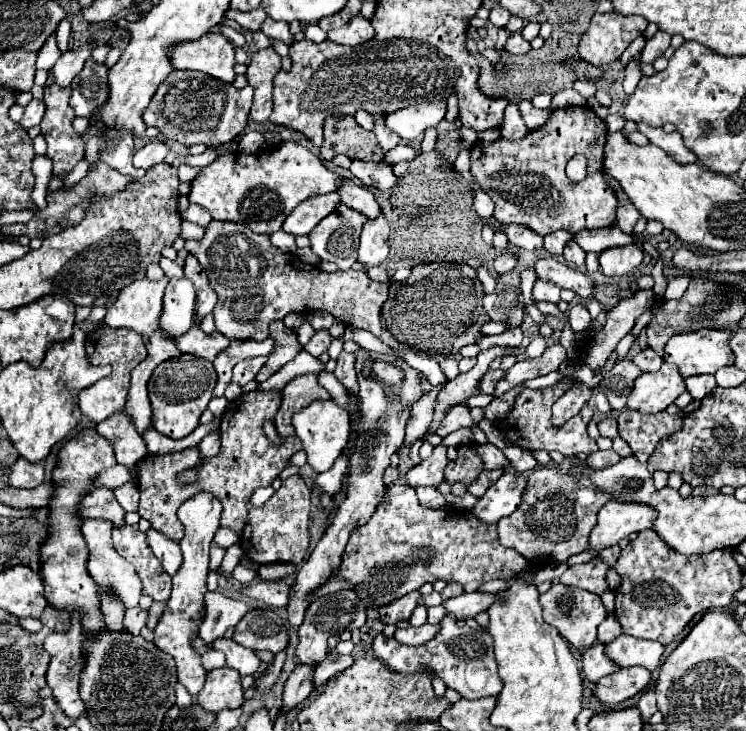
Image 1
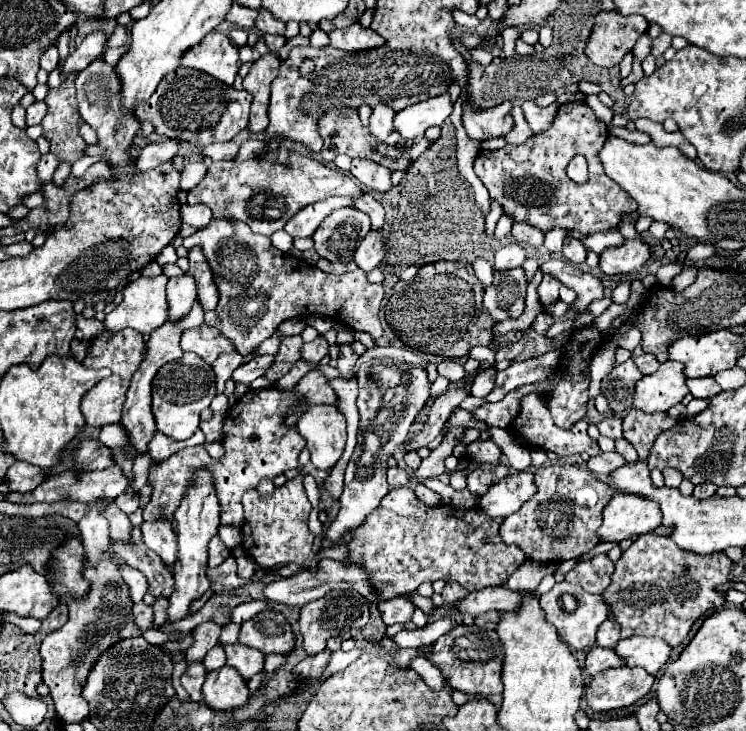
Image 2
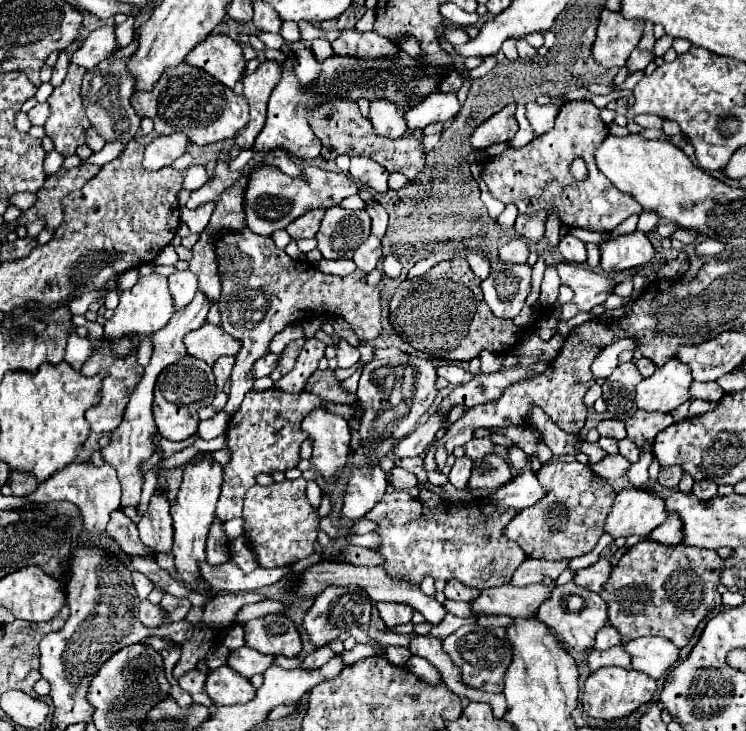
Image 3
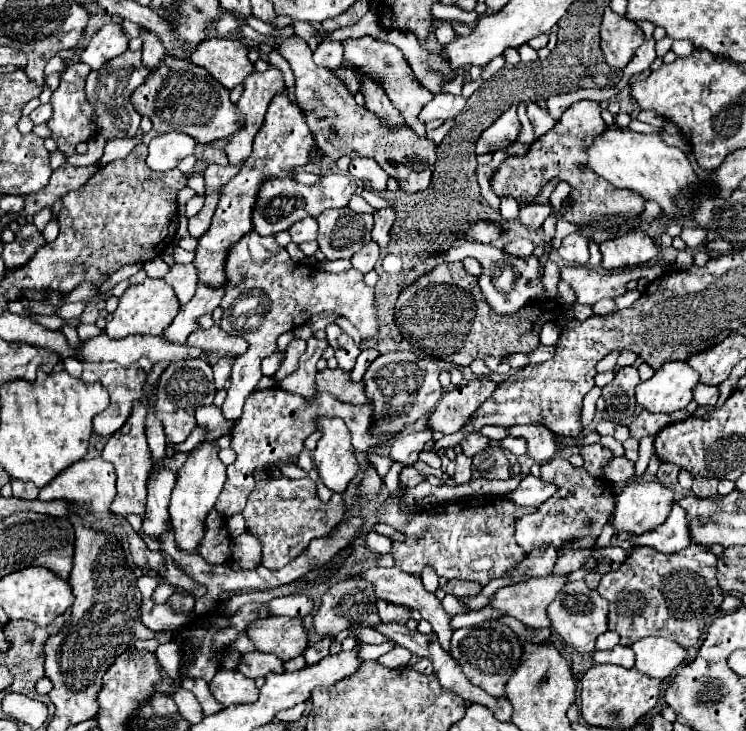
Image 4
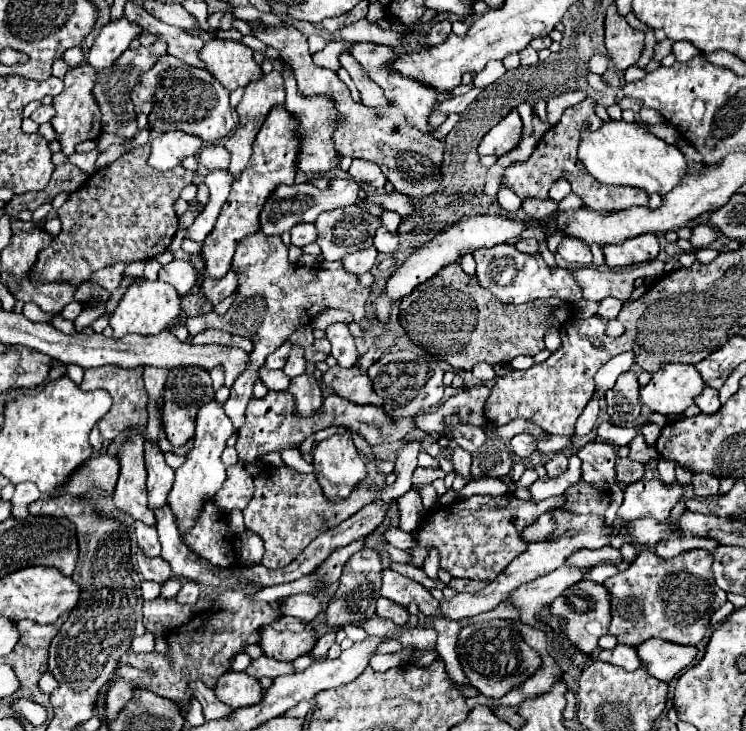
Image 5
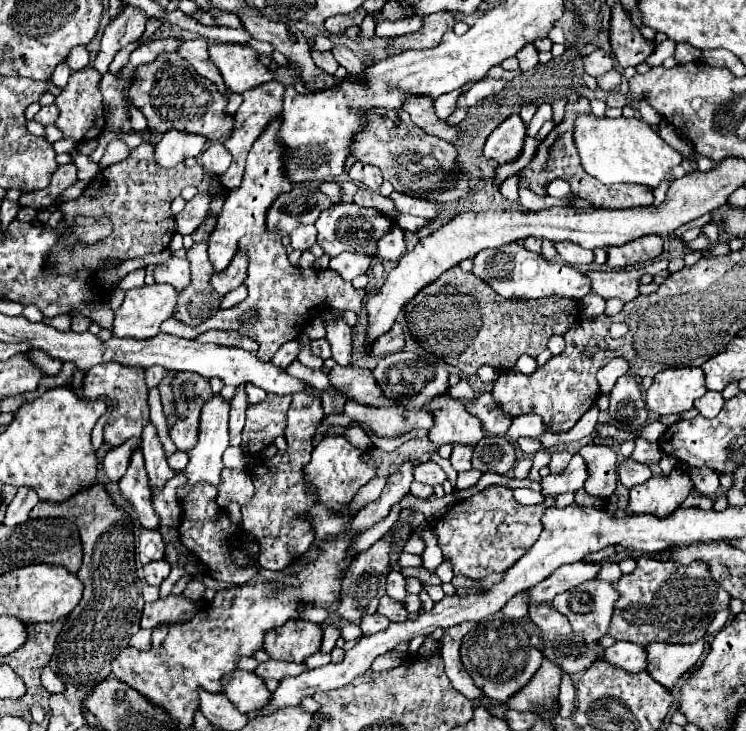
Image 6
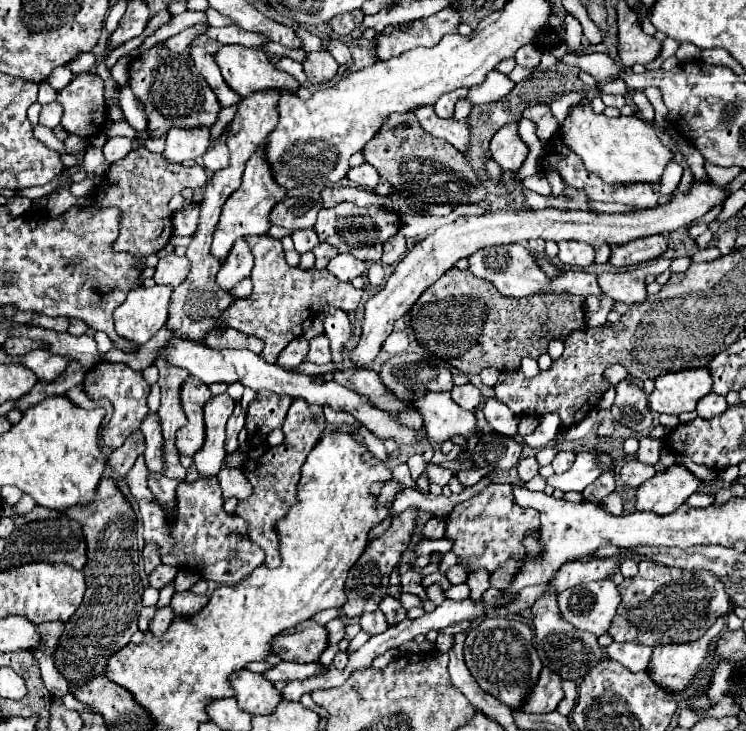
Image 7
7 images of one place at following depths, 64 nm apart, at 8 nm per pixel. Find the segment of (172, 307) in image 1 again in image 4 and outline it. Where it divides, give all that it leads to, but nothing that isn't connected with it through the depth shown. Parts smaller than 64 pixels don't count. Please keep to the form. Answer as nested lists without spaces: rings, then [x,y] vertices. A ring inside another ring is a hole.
[[[174,264],[170,268],[170,272],[164,276],[166,284],[170,284],[178,296],[178,302],[180,304],[186,304],[192,296],[194,296],[194,290],[198,286],[198,276],[196,276],[196,270],[192,264]]]

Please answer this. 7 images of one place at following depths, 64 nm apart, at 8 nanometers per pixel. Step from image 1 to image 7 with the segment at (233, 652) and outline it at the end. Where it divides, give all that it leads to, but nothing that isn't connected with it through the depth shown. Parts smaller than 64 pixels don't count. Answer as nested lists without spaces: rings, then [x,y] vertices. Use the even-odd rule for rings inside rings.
[[[278,662],[276,666],[268,668],[264,672],[264,678],[270,682],[286,682],[286,680],[302,680],[312,674],[318,674],[322,670],[320,664],[298,664],[298,662]]]

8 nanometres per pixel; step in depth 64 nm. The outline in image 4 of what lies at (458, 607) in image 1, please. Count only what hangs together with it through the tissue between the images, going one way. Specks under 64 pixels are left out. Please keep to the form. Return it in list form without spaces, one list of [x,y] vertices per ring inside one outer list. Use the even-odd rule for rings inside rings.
[[[546,576],[532,578],[514,586],[504,586],[502,590],[496,590],[494,598],[490,600],[490,606],[502,614],[518,618],[526,626],[550,628],[546,608],[564,584],[564,576]]]

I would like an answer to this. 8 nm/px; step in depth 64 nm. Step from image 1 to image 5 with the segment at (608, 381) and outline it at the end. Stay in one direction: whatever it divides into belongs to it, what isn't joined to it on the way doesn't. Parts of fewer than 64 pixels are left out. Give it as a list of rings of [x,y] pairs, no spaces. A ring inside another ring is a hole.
[[[628,370],[618,376],[614,388],[606,392],[608,416],[616,426],[634,426],[640,416],[640,400],[638,400],[638,378],[634,370]]]

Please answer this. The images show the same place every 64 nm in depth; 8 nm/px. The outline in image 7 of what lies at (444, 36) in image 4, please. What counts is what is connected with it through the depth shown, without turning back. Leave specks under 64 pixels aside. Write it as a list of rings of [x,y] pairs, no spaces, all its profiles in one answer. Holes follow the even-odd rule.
[[[448,8],[436,12],[432,18],[420,18],[410,24],[387,26],[376,39],[376,54],[382,60],[388,60],[392,56],[400,56],[410,48],[432,48],[442,40],[444,34],[456,32],[458,24],[458,12]]]

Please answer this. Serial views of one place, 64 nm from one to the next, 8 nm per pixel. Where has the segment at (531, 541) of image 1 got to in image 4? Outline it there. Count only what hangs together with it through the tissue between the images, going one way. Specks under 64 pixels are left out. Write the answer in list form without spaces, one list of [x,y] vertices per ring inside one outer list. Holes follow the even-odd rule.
[[[554,458],[542,464],[540,472],[542,472],[540,474],[542,480],[554,482],[558,490],[552,498],[542,502],[542,506],[538,506],[536,512],[516,522],[514,540],[524,548],[524,552],[530,552],[534,548],[546,548],[546,546],[558,546],[558,556],[578,550],[590,550],[610,518],[610,510],[614,510],[612,486],[602,478],[590,478],[586,474],[586,468],[576,468],[562,458]],[[586,522],[590,522],[590,528],[586,528]],[[566,536],[574,536],[574,540],[564,542]]]

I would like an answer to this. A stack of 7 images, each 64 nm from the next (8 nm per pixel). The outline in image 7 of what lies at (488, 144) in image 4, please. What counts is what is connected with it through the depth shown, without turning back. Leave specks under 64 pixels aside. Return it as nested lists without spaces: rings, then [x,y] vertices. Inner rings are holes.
[[[518,122],[506,124],[502,126],[502,130],[498,130],[498,134],[494,134],[494,138],[490,140],[488,154],[502,166],[502,170],[510,170],[510,172],[520,170],[522,162],[526,160],[528,146],[518,136]]]

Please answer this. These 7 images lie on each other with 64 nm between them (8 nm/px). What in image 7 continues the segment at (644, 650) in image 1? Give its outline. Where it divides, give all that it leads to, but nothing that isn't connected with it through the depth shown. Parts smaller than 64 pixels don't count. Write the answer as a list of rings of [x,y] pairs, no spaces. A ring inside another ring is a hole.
[[[726,616],[718,618],[706,634],[690,644],[664,644],[656,646],[650,656],[648,674],[670,692],[680,692],[694,678],[698,666],[708,656],[708,644],[726,628]]]

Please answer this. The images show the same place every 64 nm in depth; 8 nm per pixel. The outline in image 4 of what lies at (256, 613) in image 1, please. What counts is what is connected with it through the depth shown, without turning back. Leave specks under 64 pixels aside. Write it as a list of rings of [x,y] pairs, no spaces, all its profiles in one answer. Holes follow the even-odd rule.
[[[290,616],[258,618],[246,634],[258,652],[272,652],[284,662],[300,656],[308,644],[302,620]]]

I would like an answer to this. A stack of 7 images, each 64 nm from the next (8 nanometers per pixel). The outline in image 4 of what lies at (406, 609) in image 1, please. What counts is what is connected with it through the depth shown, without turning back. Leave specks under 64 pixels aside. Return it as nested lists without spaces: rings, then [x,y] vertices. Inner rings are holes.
[[[378,600],[376,602],[376,608],[378,608],[378,616],[382,618],[382,622],[398,622],[398,624],[404,624],[410,618],[410,610],[406,610],[404,606],[390,606],[388,602]]]

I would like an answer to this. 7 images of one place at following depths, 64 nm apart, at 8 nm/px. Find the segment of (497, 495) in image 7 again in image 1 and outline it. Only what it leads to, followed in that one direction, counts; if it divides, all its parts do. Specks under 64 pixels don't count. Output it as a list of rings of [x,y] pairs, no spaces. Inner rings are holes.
[[[392,484],[388,488],[388,504],[380,504],[378,510],[372,514],[372,518],[366,522],[366,526],[358,526],[352,530],[350,540],[346,544],[342,566],[340,566],[340,578],[352,584],[352,590],[356,590],[358,598],[366,602],[368,608],[378,610],[380,606],[386,606],[398,598],[402,598],[408,592],[418,590],[426,582],[436,580],[454,580],[464,586],[466,592],[474,592],[480,584],[498,580],[498,578],[512,578],[520,572],[524,572],[528,566],[526,558],[518,554],[514,548],[504,548],[498,542],[496,526],[486,526],[472,518],[470,514],[462,512],[458,514],[452,508],[438,508],[428,510],[418,504],[416,492],[406,484]]]

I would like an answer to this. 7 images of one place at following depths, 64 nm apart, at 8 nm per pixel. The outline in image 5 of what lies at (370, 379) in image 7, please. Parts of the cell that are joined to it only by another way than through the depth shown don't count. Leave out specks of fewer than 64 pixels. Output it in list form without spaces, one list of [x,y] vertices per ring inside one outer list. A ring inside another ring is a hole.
[[[334,366],[322,374],[320,382],[326,388],[334,390],[338,396],[342,396],[354,404],[374,404],[374,406],[382,404],[382,398],[376,396],[376,392],[372,390],[372,382],[370,382],[368,374],[358,368],[346,370],[346,368]]]

